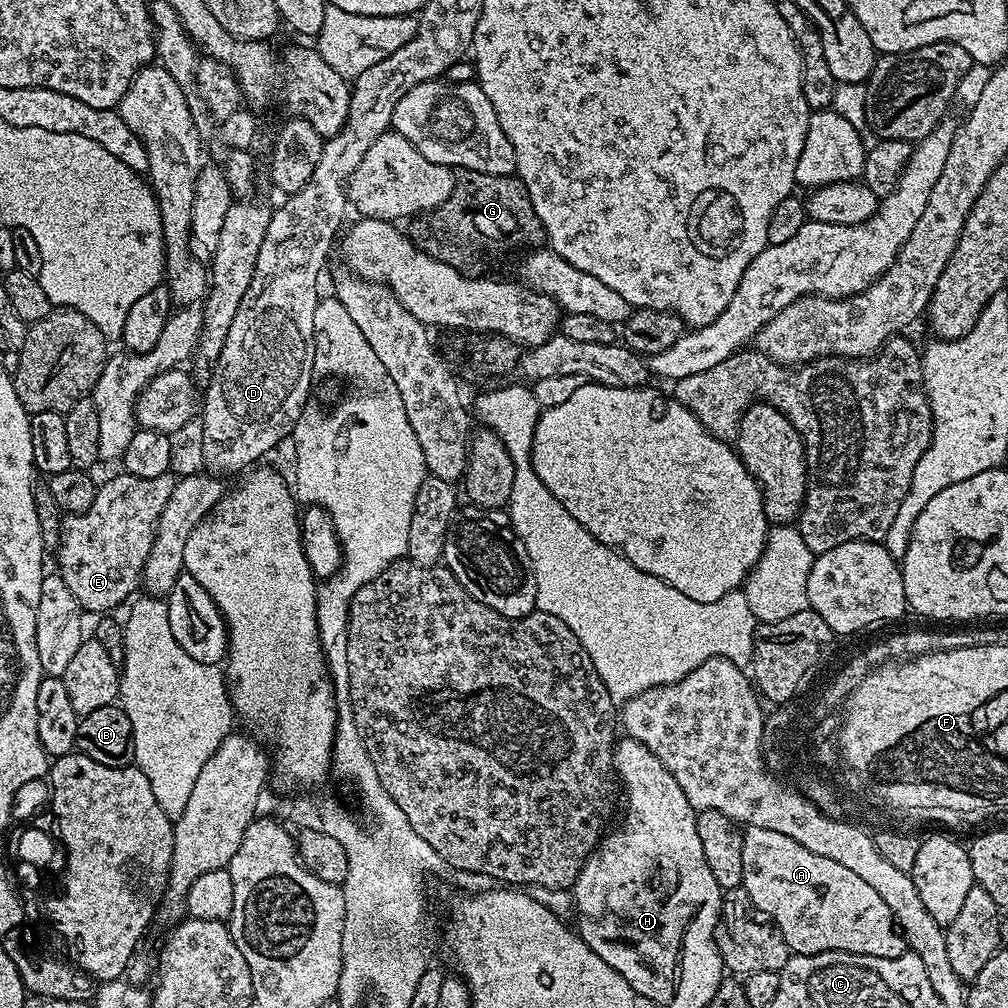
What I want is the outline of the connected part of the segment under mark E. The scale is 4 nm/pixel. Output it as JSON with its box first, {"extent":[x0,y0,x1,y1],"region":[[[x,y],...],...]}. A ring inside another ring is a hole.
{"extent":[54,474,177,613],"region":[[[127,474],[119,475],[110,477],[105,484],[101,483],[97,487],[96,493],[100,495],[100,500],[94,498],[94,502],[96,504],[120,504],[120,516],[116,516],[116,520],[120,520],[120,536],[112,532],[112,528],[116,528],[112,520],[88,520],[88,516],[82,513],[81,516],[65,515],[60,521],[60,544],[54,552],[56,564],[60,567],[57,568],[58,574],[66,582],[66,586],[70,586],[70,594],[74,594],[74,598],[85,613],[111,613],[111,608],[118,607],[135,590],[136,584],[138,588],[148,555],[152,552],[152,543],[156,537],[156,524],[160,521],[162,510],[177,481],[177,477],[172,474],[158,478],[134,478]]]}

